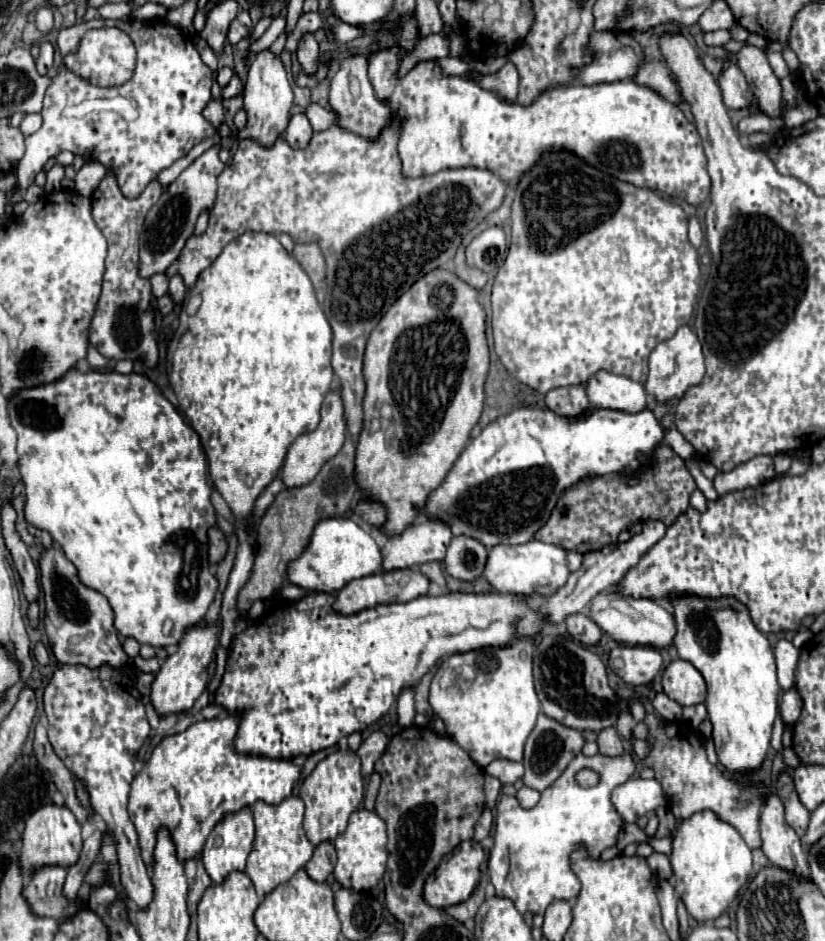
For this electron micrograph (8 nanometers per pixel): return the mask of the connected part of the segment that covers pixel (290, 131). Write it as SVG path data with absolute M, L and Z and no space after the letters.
M293 114L283 136L291 148L305 148L313 136L313 128L311 128L307 116L305 114Z

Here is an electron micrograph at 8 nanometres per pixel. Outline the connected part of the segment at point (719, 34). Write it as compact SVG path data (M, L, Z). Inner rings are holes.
M725 30L707 32L707 34L703 36L703 40L705 40L705 44L707 44L707 46L723 46L729 38L731 38L731 36L729 36L729 32L725 32Z

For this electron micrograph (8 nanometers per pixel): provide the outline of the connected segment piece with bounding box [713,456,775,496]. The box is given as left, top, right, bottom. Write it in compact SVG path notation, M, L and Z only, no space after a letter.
M755 456L745 464L739 464L731 472L719 472L713 478L713 486L723 496L725 492L735 492L747 486L759 486L767 480L775 478L773 458L771 456Z

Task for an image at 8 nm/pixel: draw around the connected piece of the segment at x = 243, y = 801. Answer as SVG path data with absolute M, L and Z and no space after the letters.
M241 712L225 718L201 720L179 734L165 736L153 750L147 768L135 774L129 792L129 818L133 820L143 860L153 864L155 832L161 826L171 830L181 862L201 854L201 848L213 826L227 814L257 800L279 804L291 796L295 782L301 776L301 766L293 760L273 760L267 756L249 756L233 750L233 740L239 728Z

